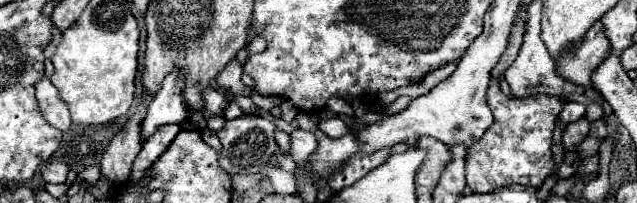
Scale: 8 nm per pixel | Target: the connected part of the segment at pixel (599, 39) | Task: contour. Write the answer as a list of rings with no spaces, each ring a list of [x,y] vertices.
[[[597,20],[583,38],[583,44],[579,44],[579,48],[575,48],[575,52],[571,52],[571,56],[567,56],[563,64],[557,64],[559,74],[565,80],[589,86],[591,72],[607,58],[609,52],[611,52],[611,42],[605,34],[603,22]]]

